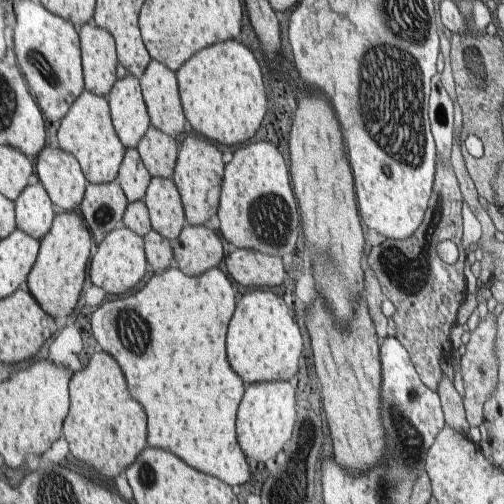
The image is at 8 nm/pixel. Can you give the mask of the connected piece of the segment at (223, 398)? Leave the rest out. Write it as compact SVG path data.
M172 265L168 270L164 270L160 274L154 274L142 290L120 298L120 300L110 300L98 305L96 311L92 314L91 326L92 334L97 340L99 350L108 352L110 356L116 356L116 360L120 360L120 366L124 368L124 376L128 376L127 385L131 391L131 395L146 409L147 415L147 439L148 447L163 448L168 452L175 453L180 457L180 460L187 461L192 468L199 469L200 472L208 473L210 476L219 477L221 481L226 482L231 486L242 485L244 482L250 480L250 466L246 460L246 453L238 446L238 436L236 436L236 419L240 402L242 402L242 394L244 394L244 384L242 379L232 368L231 361L228 360L226 354L226 335L228 324L235 316L234 312L234 284L232 280L218 268L212 268L211 271L204 272L202 276L188 276L187 273L182 272L178 267Z

